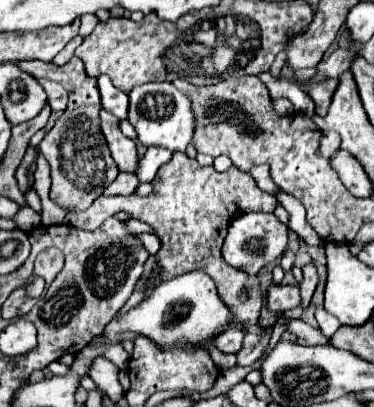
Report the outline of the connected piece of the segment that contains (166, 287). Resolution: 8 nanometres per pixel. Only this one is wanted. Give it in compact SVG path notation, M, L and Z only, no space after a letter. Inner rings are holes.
M191 271L191 273L179 275L179 277L171 279L171 281L159 283L149 293L149 297L145 297L137 307L133 307L127 313L115 317L107 325L107 329L103 331L103 337L105 337L107 343L123 343L121 335L123 333L133 333L137 337L147 337L149 341L153 341L163 351L167 351L167 349L205 349L205 351L209 351L213 363L221 371L225 371L229 367L233 367L235 361L231 361L229 355L225 355L219 349L215 349L213 339L219 337L219 333L231 329L231 327L241 329L245 333L251 333L251 329L253 329L253 325L239 323L239 321L233 319L231 311L221 301L213 279L207 273ZM169 313L179 313L181 319L167 321Z

